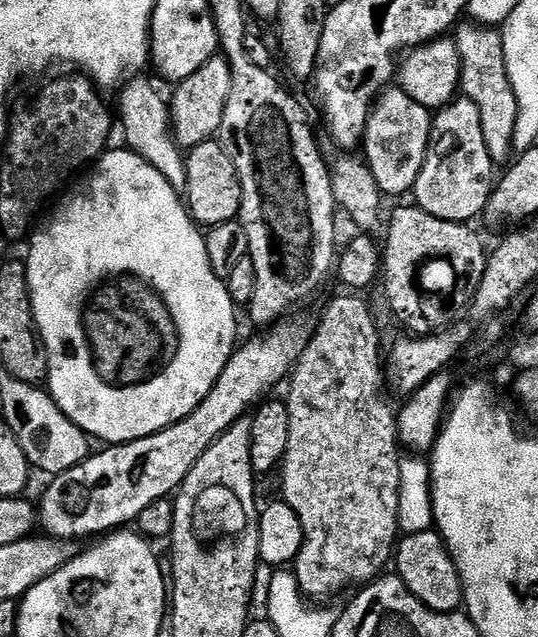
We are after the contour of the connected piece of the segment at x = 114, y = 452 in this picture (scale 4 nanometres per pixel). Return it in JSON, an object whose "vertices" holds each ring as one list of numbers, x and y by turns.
{"vertices":[[297,316,283,318,267,327,263,336,248,341,243,348,235,347,220,378,216,378,204,402,190,416,151,436,103,447,103,452,95,451,84,462,53,477,42,496,42,508,40,504,36,512,41,531,58,540,77,541,78,536,98,538,111,530,133,525,140,510,152,502,173,497,214,439,243,419,259,401,273,393,270,391,282,379,283,383,293,373,315,329,313,323]]}

